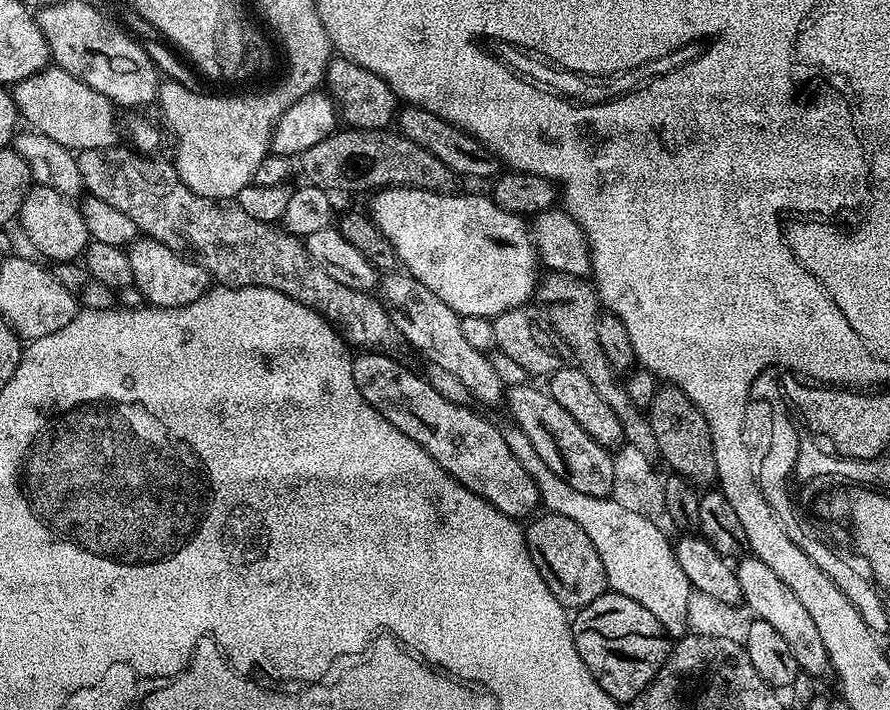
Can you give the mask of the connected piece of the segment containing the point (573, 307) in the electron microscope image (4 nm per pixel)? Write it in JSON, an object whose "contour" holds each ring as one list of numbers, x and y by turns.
{"contour":[[552,272,546,276,548,277,541,279,536,296,538,300,540,298,541,305,550,306,546,310,546,315,552,328,570,346,575,365,593,383,594,390,601,395,601,399,605,399,610,410,617,415,619,425,622,426,623,441,639,450,648,461,657,463,661,459,660,452,647,415,630,400,625,385,616,378,617,373,612,361,606,358,602,346,599,345,597,318,600,313,600,303,593,285,581,278,566,274]]}

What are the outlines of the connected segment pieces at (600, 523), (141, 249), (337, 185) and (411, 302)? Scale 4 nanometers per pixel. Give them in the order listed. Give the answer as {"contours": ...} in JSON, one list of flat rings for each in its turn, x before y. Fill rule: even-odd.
{"contours":[[[515,426,503,429,506,446,510,446,514,458,522,462,522,467,530,478,534,478,534,486,538,486,540,503,549,513,570,518,582,526,583,533,590,538,594,549,602,558,603,569,608,579,608,588,618,594,626,594,626,598,634,598,638,606,646,606,658,622,662,622,665,633,669,637,679,638,689,631,688,611,690,598,694,593,691,582,686,578,686,570,678,566,676,549,673,541,662,534,652,522,648,522,641,514,626,510,618,502,607,496,591,496,574,490,570,482,558,478,541,456,534,450,534,445,522,430]],[[140,238,127,251,133,285,143,294,145,301,157,308,181,308,197,301,211,287,212,279,207,270,188,257,170,250,157,240]],[[392,128,337,129,321,142,300,152,296,164,307,183,327,192,356,188,414,187,431,192,447,192,456,175,444,162,425,150,404,133]],[[389,272,392,273,379,281,378,296,388,309,393,329,397,333,401,332,424,355,427,362,438,362,442,370,450,370,450,374,454,374,454,378,458,378,458,382,468,388,469,397,473,401,476,399,477,405,496,404,499,400,501,403,506,396,506,386,502,378,498,378,491,359,466,342,460,325,461,316,450,310,450,306,446,306,446,302,442,302,442,298,434,294,434,290,426,290,422,282,418,282,407,272]]]}

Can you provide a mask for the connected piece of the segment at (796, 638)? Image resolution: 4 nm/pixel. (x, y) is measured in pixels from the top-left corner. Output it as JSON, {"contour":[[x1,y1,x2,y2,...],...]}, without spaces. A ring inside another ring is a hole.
{"contour":[[755,558,747,559,741,559,739,561,741,564,737,563,735,569,740,583,740,595,748,612,755,619,770,622,770,626,774,626,774,630,782,634,782,639,790,645,790,651,794,654,794,662,798,662,802,670,827,669,829,667,828,651,826,646,822,646,822,634,818,634,818,626,814,626,814,618,810,618,806,606,798,602,794,590,790,590,790,586,786,586,786,582,782,582,782,578,778,578,778,574,774,574,774,570,766,566,766,562]]}

